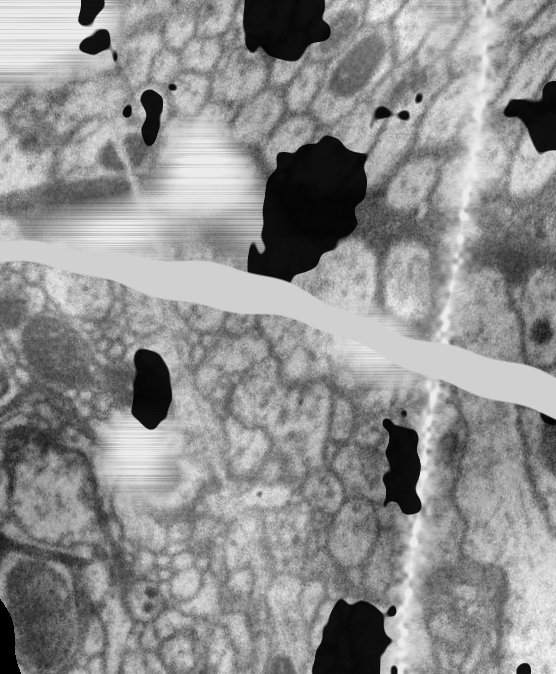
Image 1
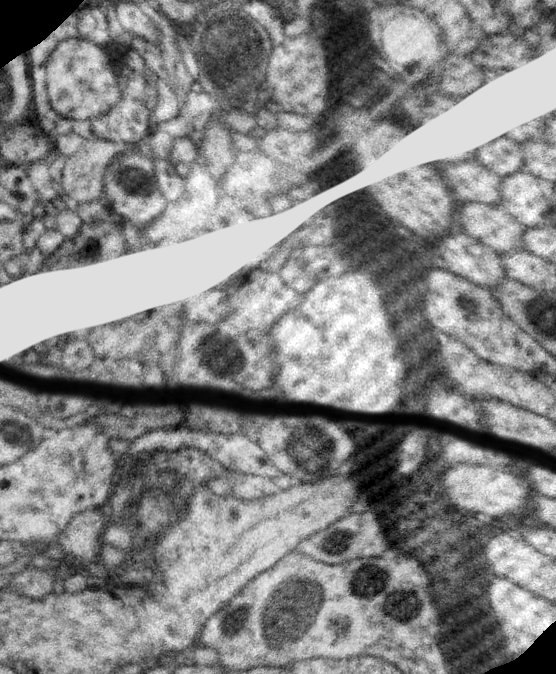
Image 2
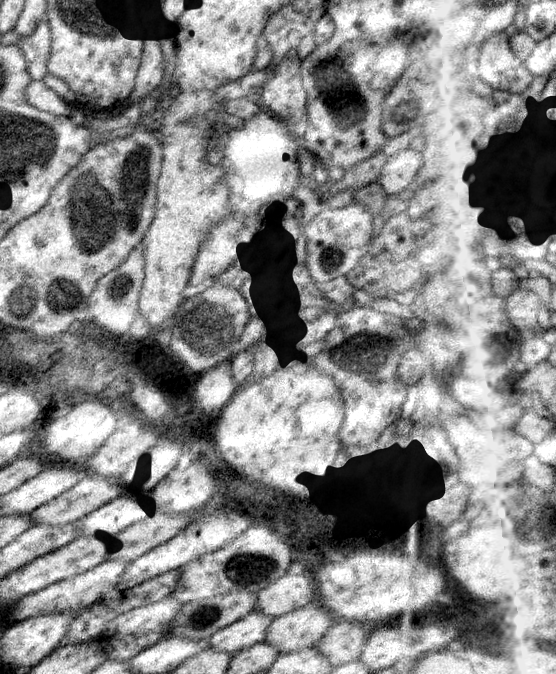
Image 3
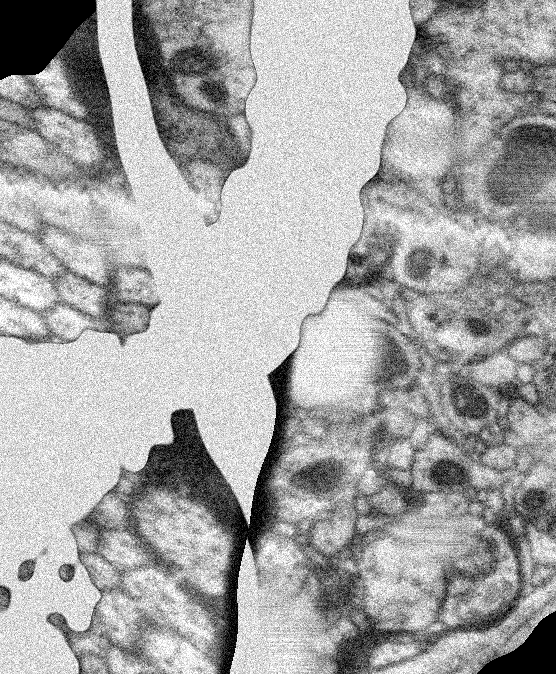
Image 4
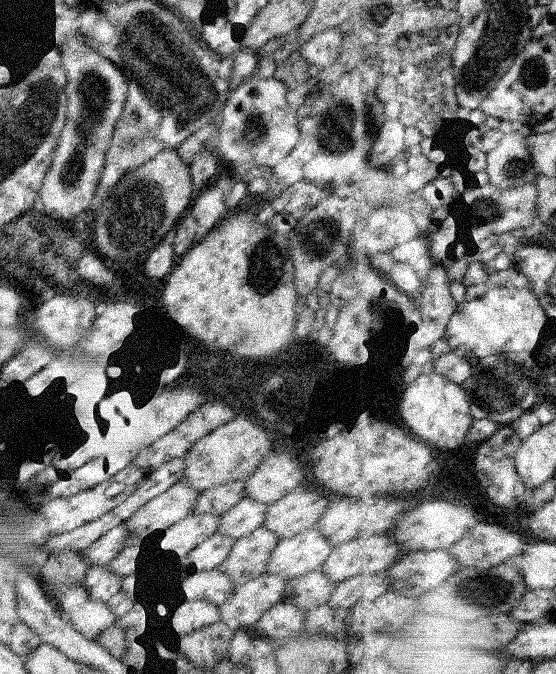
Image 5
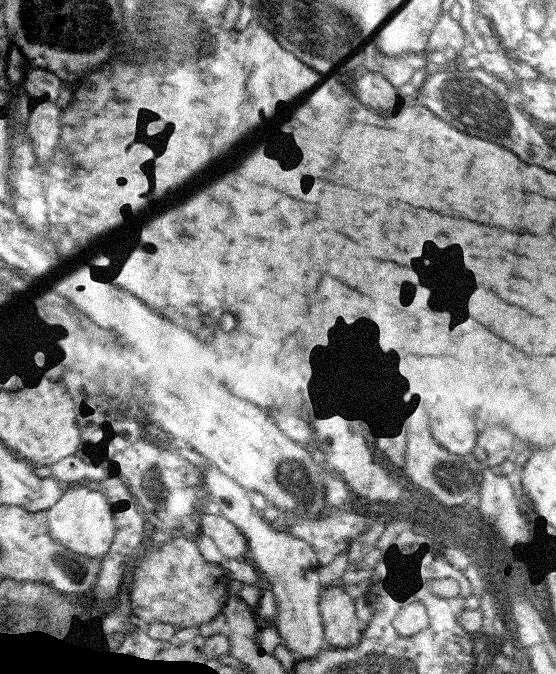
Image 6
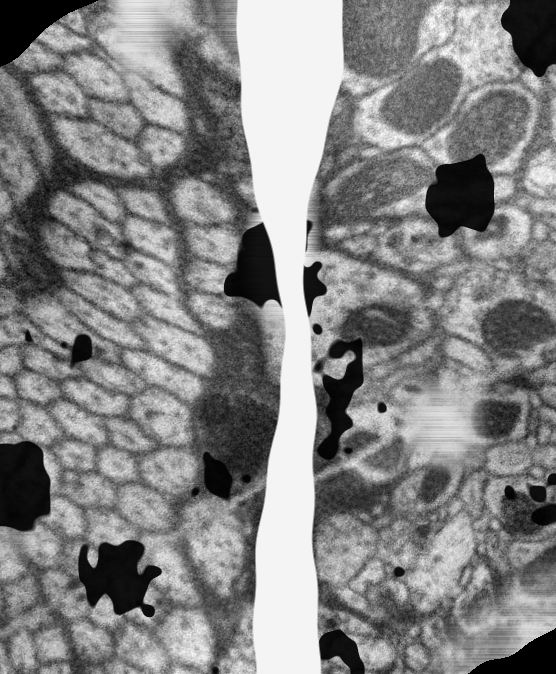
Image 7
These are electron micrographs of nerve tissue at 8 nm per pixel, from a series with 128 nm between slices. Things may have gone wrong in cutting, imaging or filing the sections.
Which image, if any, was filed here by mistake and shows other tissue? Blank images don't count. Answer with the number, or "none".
6

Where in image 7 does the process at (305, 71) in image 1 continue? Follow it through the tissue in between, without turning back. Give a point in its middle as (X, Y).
(119, 466)

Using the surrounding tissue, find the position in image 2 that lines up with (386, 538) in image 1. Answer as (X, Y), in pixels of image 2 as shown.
(170, 418)

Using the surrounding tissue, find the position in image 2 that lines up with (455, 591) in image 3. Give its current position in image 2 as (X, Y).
(330, 89)

